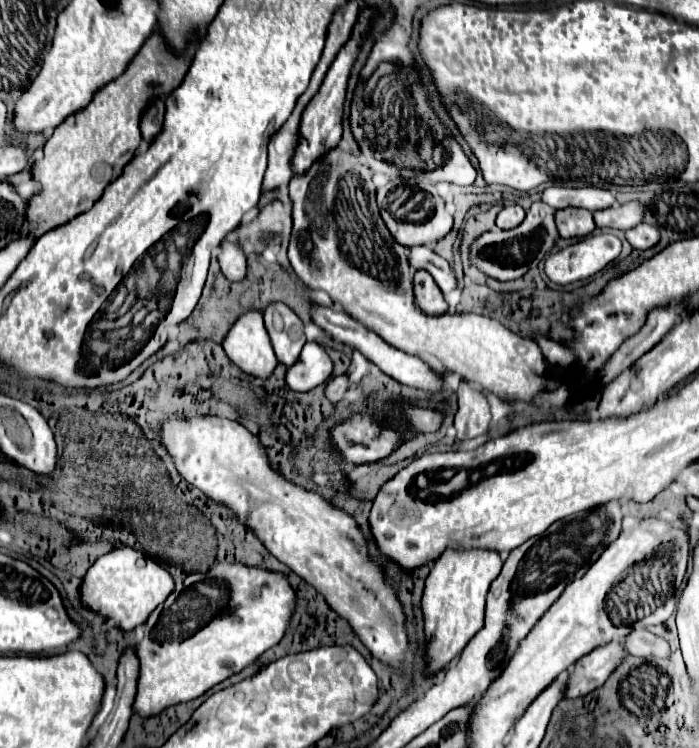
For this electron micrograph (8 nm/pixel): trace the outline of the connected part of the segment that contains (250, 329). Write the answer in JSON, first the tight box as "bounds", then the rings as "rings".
{"bounds":[222,311,278,379],"rings":[[[258,311],[244,313],[232,325],[222,347],[226,351],[226,357],[230,357],[234,365],[252,377],[266,379],[278,365],[262,313]]]}

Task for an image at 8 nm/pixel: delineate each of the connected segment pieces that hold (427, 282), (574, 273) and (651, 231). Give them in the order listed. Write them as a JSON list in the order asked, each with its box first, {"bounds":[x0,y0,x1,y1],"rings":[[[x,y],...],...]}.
[{"bounds":[414,271,448,315],"rings":[[[418,271],[414,275],[414,299],[416,305],[430,315],[442,315],[448,311],[448,305],[442,297],[442,291],[434,283],[434,279],[426,271]]]},{"bounds":[546,235,622,285],"rings":[[[590,235],[546,259],[546,275],[558,285],[592,277],[620,255],[622,241],[614,235]]]},{"bounds":[626,223,660,249],"rings":[[[642,223],[630,231],[626,231],[626,241],[632,245],[632,249],[650,249],[658,243],[660,233],[656,227]]]}]

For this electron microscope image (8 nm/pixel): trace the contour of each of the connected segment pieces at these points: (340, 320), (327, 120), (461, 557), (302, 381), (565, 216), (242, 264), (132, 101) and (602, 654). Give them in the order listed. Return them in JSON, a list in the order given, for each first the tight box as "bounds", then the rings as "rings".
[{"bounds":[314,307,442,391],"rings":[[[316,307],[314,313],[314,323],[320,325],[328,335],[332,335],[334,339],[358,349],[366,359],[370,359],[372,363],[376,363],[386,375],[390,375],[392,379],[404,383],[404,385],[412,385],[412,387],[420,387],[424,391],[438,391],[442,387],[442,379],[424,363],[420,361],[418,357],[414,355],[408,355],[408,353],[402,353],[400,349],[388,345],[384,339],[380,339],[376,333],[370,333],[366,327],[362,327],[360,323],[356,323],[354,319],[350,319],[346,313],[338,313],[334,309],[328,309],[328,307]]]},{"bounds":[292,9,374,175],"rings":[[[366,9],[362,11],[356,27],[354,27],[354,33],[352,33],[352,39],[340,49],[340,53],[336,55],[334,63],[330,65],[328,73],[326,73],[326,79],[320,87],[320,91],[312,97],[312,101],[306,105],[304,113],[302,113],[302,119],[300,119],[300,127],[298,127],[298,145],[294,149],[294,157],[292,157],[292,173],[298,175],[298,173],[306,173],[306,169],[310,169],[310,165],[322,155],[322,153],[328,153],[330,149],[334,149],[334,145],[338,145],[340,137],[342,137],[342,103],[344,103],[344,93],[346,93],[346,83],[348,83],[348,75],[350,75],[350,67],[356,59],[356,53],[358,53],[358,45],[360,45],[360,39],[362,39],[362,33],[366,33],[368,29],[368,23],[370,23],[370,17],[374,15],[374,11]]]},{"bounds":[420,549,502,673],"rings":[[[448,549],[432,567],[420,609],[424,615],[424,635],[426,635],[426,669],[428,673],[442,671],[466,643],[482,629],[484,625],[484,601],[490,583],[502,569],[502,559],[496,551],[484,549]]]},{"bounds":[286,343,332,391],"rings":[[[306,343],[300,359],[286,371],[286,383],[292,391],[310,391],[330,379],[332,359],[318,343]]]},{"bounds":[556,209,596,239],"rings":[[[560,209],[556,213],[556,225],[558,225],[558,233],[564,239],[586,237],[596,227],[592,213],[586,209]]]},{"bounds":[218,239,246,281],"rings":[[[226,239],[222,245],[218,263],[228,281],[242,281],[242,277],[246,277],[246,255],[242,253],[238,243],[232,243]]]},{"bounds":[26,33,194,241],"rings":[[[154,33],[118,79],[102,87],[86,109],[70,115],[54,129],[54,135],[44,145],[42,159],[34,161],[30,167],[32,179],[40,183],[40,189],[28,199],[26,209],[26,233],[30,239],[36,241],[54,227],[68,223],[100,199],[106,185],[122,173],[124,165],[134,157],[140,145],[138,121],[144,107],[152,97],[170,93],[180,85],[192,53],[194,47],[182,57],[174,55],[160,33]]]},{"bounds":[564,641,626,699],"rings":[[[610,641],[608,645],[590,651],[586,657],[576,661],[574,667],[570,667],[570,685],[566,685],[564,699],[576,699],[598,689],[624,657],[626,651],[620,641]]]}]

